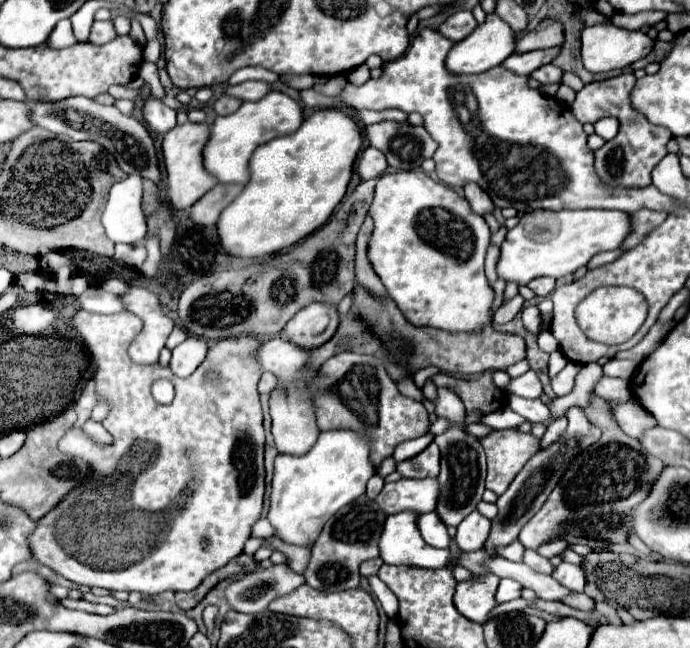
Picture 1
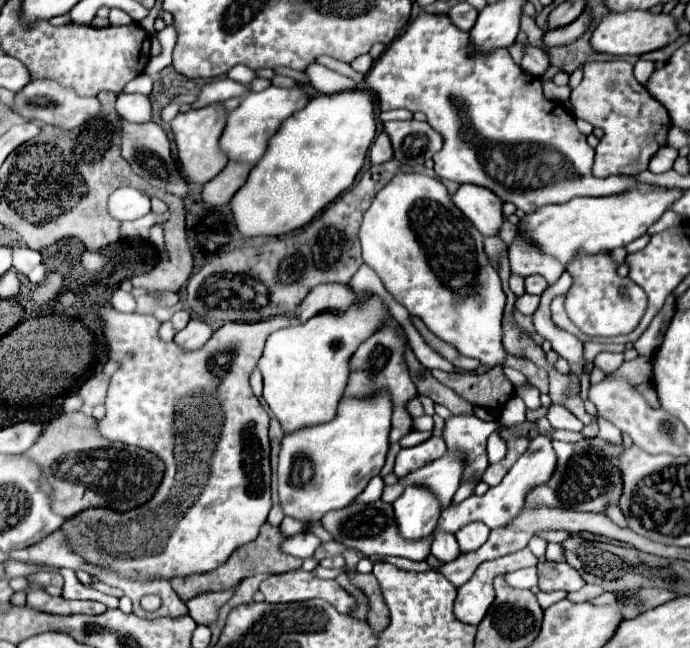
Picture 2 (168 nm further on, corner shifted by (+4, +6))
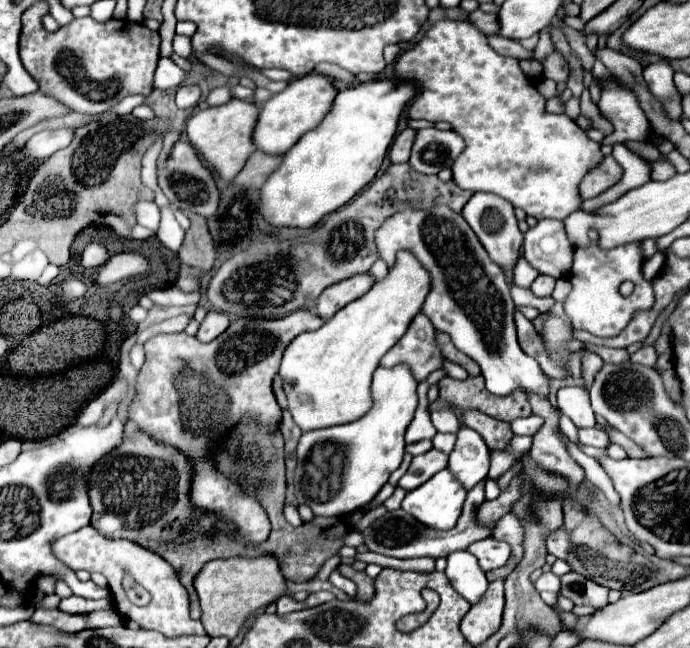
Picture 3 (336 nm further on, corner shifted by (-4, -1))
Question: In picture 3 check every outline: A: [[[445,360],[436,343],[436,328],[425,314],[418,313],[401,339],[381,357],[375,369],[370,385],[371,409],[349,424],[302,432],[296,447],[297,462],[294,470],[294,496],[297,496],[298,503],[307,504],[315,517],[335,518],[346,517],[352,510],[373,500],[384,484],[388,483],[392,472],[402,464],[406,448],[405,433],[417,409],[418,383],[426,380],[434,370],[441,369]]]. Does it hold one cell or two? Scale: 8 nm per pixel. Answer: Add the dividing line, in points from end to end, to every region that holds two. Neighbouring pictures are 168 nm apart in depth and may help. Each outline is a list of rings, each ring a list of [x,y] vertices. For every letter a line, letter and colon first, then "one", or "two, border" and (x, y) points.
A: two, border (378, 367), (392, 367), (402, 364), (418, 382)

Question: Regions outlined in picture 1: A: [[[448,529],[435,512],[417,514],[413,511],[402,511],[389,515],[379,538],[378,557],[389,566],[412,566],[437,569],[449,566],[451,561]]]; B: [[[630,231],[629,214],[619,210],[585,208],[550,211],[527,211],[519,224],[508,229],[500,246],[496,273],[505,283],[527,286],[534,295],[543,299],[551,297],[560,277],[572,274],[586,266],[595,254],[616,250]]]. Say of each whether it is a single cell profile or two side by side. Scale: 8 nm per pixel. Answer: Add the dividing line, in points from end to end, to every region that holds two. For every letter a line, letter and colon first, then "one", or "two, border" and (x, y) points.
A: two, border (418, 514), (415, 521), (420, 536), (430, 546), (446, 549)
B: two, border (557, 281), (553, 277), (546, 275), (537, 276), (525, 285)

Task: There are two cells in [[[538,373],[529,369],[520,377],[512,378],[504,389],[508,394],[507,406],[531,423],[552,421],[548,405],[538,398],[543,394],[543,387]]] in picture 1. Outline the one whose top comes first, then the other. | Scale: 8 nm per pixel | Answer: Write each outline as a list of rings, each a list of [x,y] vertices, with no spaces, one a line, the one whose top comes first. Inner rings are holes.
[[[529,369],[520,377],[512,378],[504,389],[509,395],[516,395],[524,399],[538,399],[543,394],[543,387],[538,373]]]
[[[509,395],[507,406],[531,423],[545,424],[553,419],[548,405],[544,405],[539,399],[524,399],[521,396]]]

